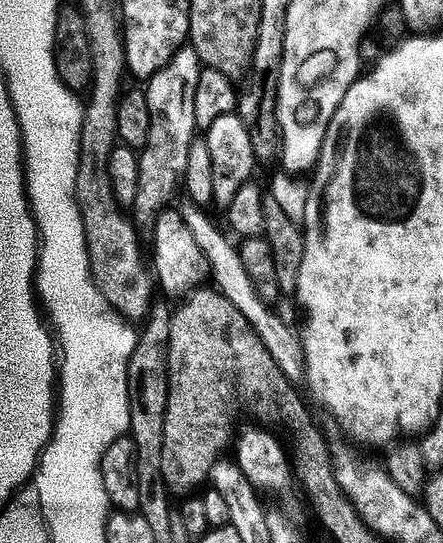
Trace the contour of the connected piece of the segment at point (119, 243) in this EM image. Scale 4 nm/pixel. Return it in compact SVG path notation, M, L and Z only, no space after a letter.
M118 92L109 95L91 95L85 99L83 108L83 137L81 140L81 150L79 152L79 186L75 188L74 206L79 207L77 217L85 221L85 239L87 252L89 253L91 276L95 278L95 283L102 290L103 296L114 308L123 314L128 321L142 320L146 316L153 302L153 275L147 271L141 261L139 253L140 238L135 230L134 223L126 214L119 212L119 205L115 201L115 195L111 189L111 179L107 176L112 172L112 165L109 163L109 153L117 146L117 109L119 108Z

